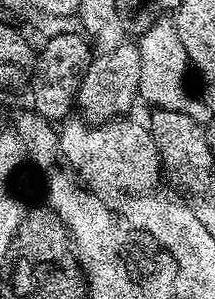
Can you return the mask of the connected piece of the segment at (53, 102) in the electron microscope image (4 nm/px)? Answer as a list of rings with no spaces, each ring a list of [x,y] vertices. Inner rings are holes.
[[[59,33],[51,37],[35,54],[33,64],[29,69],[29,89],[35,100],[34,112],[52,123],[62,122],[72,116],[71,108],[76,108],[76,97],[82,77],[86,73],[88,62],[93,57],[86,36],[75,33]],[[31,72],[31,73],[30,73]]]

